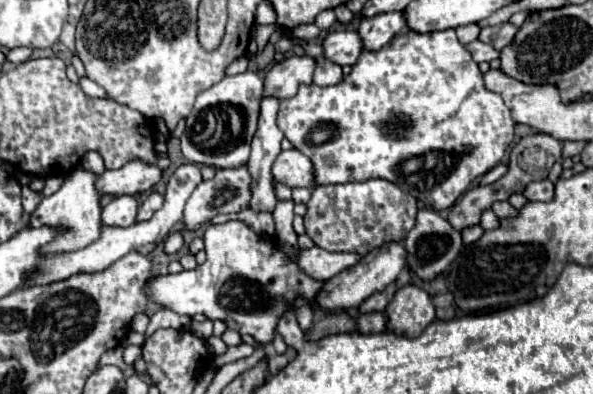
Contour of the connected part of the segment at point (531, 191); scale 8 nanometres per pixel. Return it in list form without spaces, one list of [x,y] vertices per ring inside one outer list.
[[[539,180],[539,182],[531,182],[527,188],[525,188],[525,198],[527,200],[541,200],[541,202],[549,202],[553,200],[553,194],[555,194],[555,186],[551,180]]]

